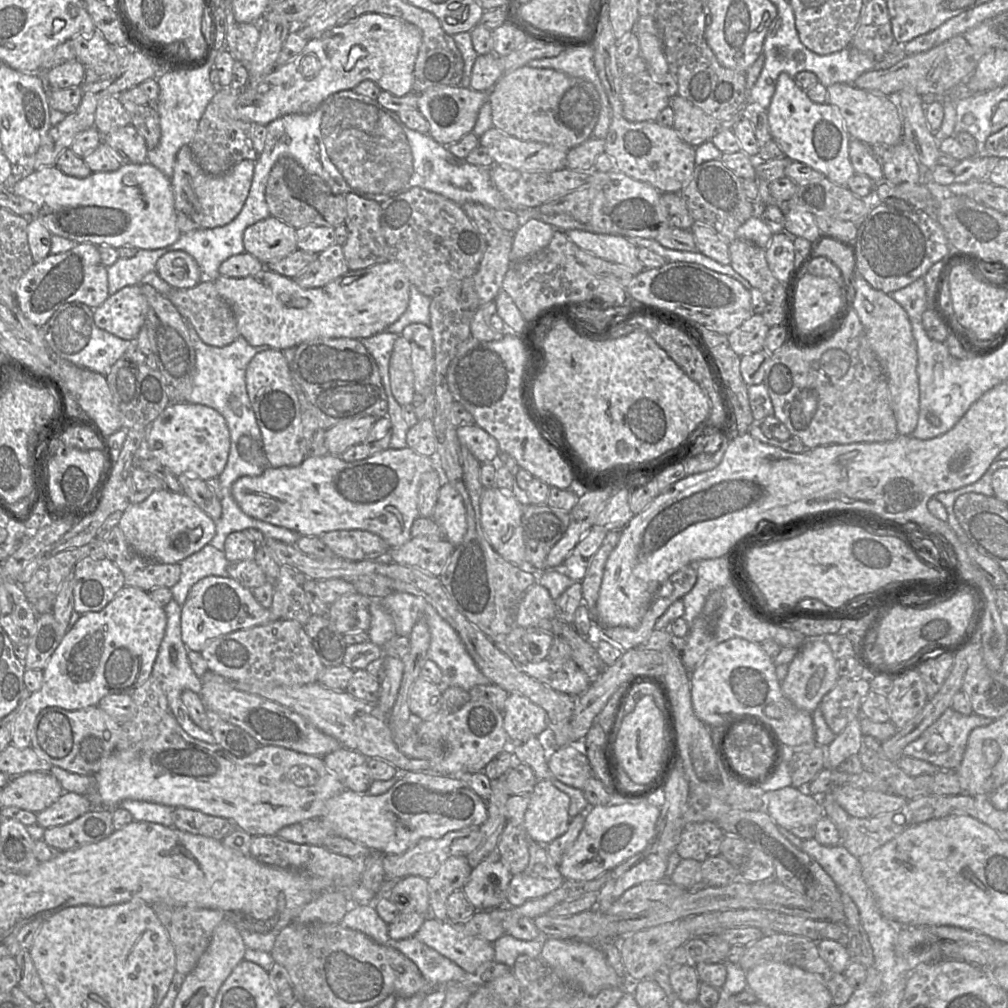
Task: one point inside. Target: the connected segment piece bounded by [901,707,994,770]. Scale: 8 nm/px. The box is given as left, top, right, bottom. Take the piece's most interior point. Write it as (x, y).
(943, 743)

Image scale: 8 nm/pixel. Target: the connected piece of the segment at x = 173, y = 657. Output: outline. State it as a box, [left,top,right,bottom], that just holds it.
[151,600,215,743]

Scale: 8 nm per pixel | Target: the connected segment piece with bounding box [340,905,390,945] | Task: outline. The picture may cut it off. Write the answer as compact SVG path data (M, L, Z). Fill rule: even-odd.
M373 905L351 906L340 923L364 933L379 944L387 945L390 941L388 923L378 915Z

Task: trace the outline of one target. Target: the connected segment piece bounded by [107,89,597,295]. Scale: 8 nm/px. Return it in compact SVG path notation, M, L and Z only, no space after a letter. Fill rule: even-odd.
M353 89L329 96L310 114L288 114L277 118L266 125L266 130L264 149L256 159L251 189L237 217L224 226L182 233L175 243L165 248L139 250L133 257L119 258L107 267L110 295L124 287L141 284L147 274L155 272L158 259L170 251L181 250L190 254L201 269L203 281L217 279L223 261L245 252L243 234L246 228L270 217L266 201L267 180L275 163L285 156L296 159L306 169L319 175L338 193L356 194L380 204L419 187L461 206L478 203L494 211L514 209L520 217L520 225L537 219L564 232L580 230L597 233L590 224L581 223L568 214L547 215L541 213L539 207L512 207L494 186L487 167L475 166L457 158L448 146L438 143L427 133L404 126L396 112L385 109L376 99L357 94Z

